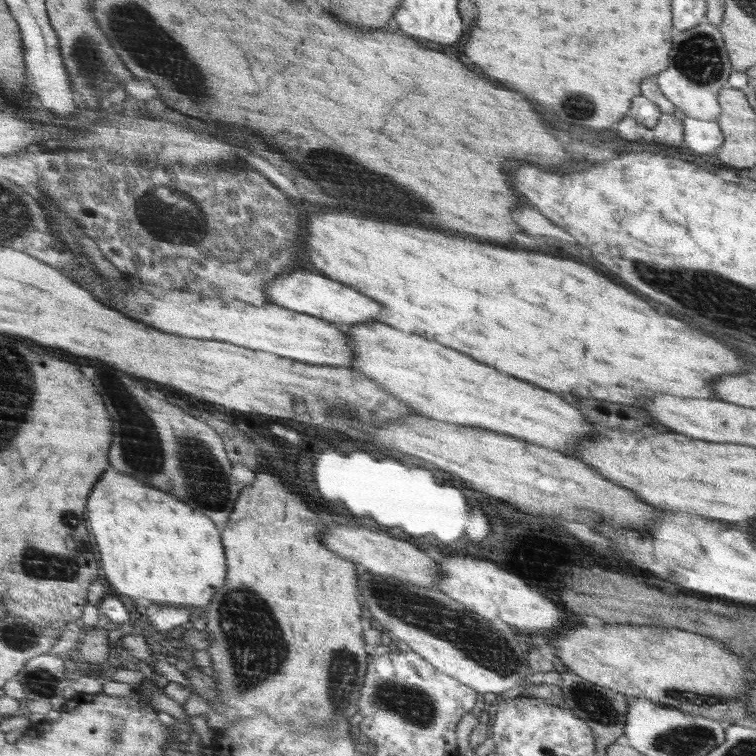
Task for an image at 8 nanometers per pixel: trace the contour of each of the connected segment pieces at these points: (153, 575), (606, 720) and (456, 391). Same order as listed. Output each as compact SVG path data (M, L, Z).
M108 468L92 488L88 514L92 532L98 534L96 546L104 560L106 580L118 590L115 593L130 596L141 607L151 603L204 607L224 584L226 556L218 528L178 498Z
M568 670L560 676L561 682L558 686L564 697L565 708L576 712L576 716L580 716L581 720L588 720L588 724L592 726L592 732L596 733L596 744L602 746L603 742L612 744L623 740L630 697L623 692L594 684Z
M380 320L348 324L341 329L347 334L347 339L355 352L350 369L364 373L369 379L382 385L392 396L407 402L416 412L428 418L501 432L568 455L577 448L576 444L579 444L582 438L592 436L592 424L588 424L582 412L566 404L560 396L532 386L528 382L522 382L514 376L502 374L486 364L474 362L470 356L460 354L452 348L428 342L426 338L420 338L416 334L406 336Z

